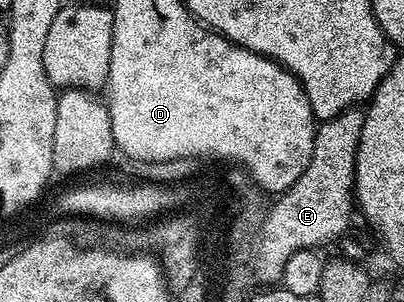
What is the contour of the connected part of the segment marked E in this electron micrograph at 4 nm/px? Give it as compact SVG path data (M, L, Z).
M346 108L337 118L322 121L315 129L313 154L309 166L293 182L293 186L266 209L266 216L253 248L253 268L263 280L279 282L283 279L285 262L297 250L318 249L319 244L338 241L348 231L353 212L355 191L355 159L361 142L361 126L365 126L364 109Z

